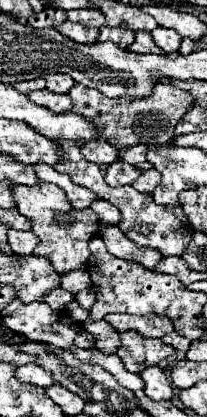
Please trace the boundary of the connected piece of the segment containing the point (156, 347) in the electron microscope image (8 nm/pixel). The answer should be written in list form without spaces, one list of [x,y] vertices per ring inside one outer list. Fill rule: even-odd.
[[[124,332],[120,334],[122,346],[120,346],[120,360],[124,362],[126,370],[140,374],[140,370],[146,370],[148,366],[156,366],[170,354],[174,354],[174,348],[164,344],[162,340],[144,338],[136,332]]]

